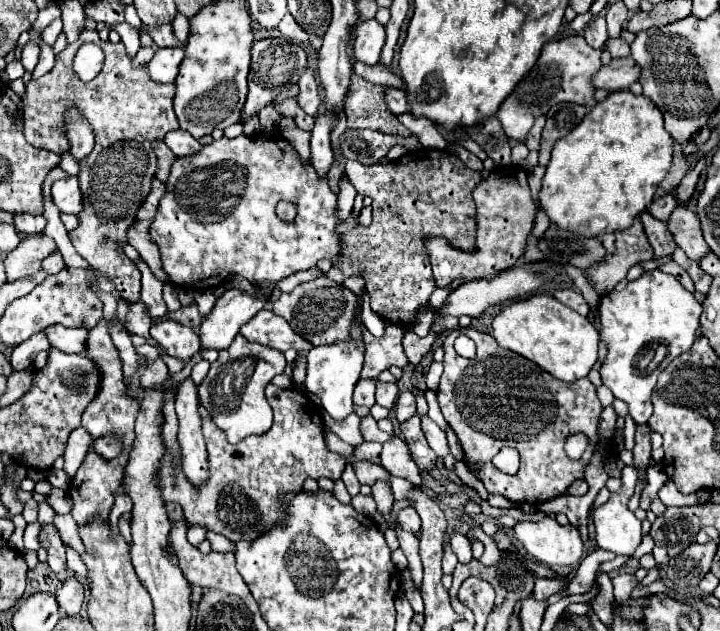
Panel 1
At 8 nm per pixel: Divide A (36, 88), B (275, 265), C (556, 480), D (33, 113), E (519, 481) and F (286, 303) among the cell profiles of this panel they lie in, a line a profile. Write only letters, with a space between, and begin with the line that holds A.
A D
B
C E
F

